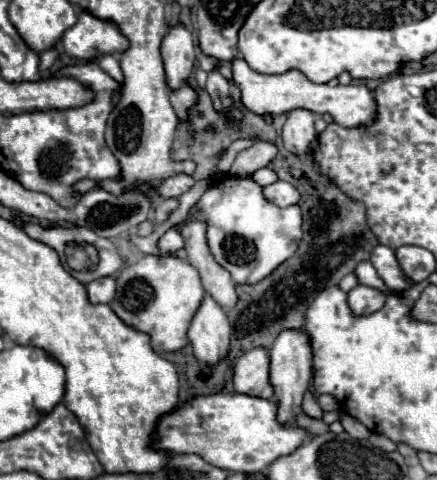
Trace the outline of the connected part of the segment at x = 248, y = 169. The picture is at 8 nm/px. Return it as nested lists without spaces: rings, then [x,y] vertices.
[[[256,140],[250,148],[242,150],[237,155],[232,168],[230,168],[230,174],[236,174],[236,176],[242,176],[242,178],[248,178],[252,176],[256,170],[260,170],[262,166],[268,166],[274,156],[278,154],[278,146],[274,142],[268,142],[268,140]]]

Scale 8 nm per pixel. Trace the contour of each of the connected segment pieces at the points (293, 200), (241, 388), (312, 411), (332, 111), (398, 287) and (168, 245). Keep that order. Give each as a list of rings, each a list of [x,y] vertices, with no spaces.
[[[278,180],[270,186],[266,186],[264,196],[270,202],[274,202],[276,206],[292,206],[292,204],[298,204],[298,200],[300,200],[298,190],[290,182],[284,182],[284,180]]]
[[[258,346],[244,352],[236,366],[234,366],[234,388],[240,394],[258,396],[258,398],[272,398],[274,388],[268,376],[270,356],[268,350]]]
[[[310,390],[304,394],[302,408],[304,408],[304,412],[306,412],[308,416],[312,416],[312,418],[320,418],[320,416],[322,416],[322,410],[320,410],[320,406],[318,406],[318,402],[316,402],[316,396],[314,396]]]
[[[236,58],[232,60],[234,82],[240,90],[242,104],[256,112],[256,114],[286,114],[294,108],[306,108],[314,114],[330,114],[340,126],[356,128],[356,126],[370,126],[376,118],[376,100],[368,86],[364,84],[348,84],[348,86],[328,86],[328,84],[314,84],[310,82],[300,70],[288,70],[284,74],[260,74],[248,66],[246,60]]]
[[[384,244],[374,246],[372,252],[370,252],[370,262],[374,264],[380,278],[386,282],[386,286],[392,292],[408,290],[410,284],[404,280],[404,276],[400,272],[400,266],[396,262],[396,254],[394,254],[394,250],[390,246],[384,246]]]
[[[170,228],[160,240],[158,240],[158,250],[160,254],[174,254],[176,250],[184,248],[184,240],[180,236],[180,232],[176,232],[174,228]]]

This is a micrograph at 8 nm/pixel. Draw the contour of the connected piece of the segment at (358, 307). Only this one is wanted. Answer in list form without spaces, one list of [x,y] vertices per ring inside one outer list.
[[[356,286],[348,292],[348,306],[354,314],[364,316],[380,310],[386,302],[386,296],[374,288],[368,286]]]

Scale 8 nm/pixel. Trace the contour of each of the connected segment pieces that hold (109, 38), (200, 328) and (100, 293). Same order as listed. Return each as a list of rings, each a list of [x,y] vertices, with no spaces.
[[[86,10],[80,12],[78,22],[64,32],[60,42],[64,52],[76,60],[94,60],[100,54],[124,52],[128,48],[128,40],[116,22],[96,18]]]
[[[206,294],[188,328],[188,338],[194,348],[196,360],[218,364],[228,356],[230,336],[232,330],[224,310],[220,310],[220,306],[216,306],[216,302],[212,302],[212,298],[208,298]]]
[[[106,276],[106,278],[98,278],[98,280],[92,280],[88,286],[88,298],[90,302],[98,304],[98,302],[112,302],[112,298],[116,296],[116,280],[112,276]]]

